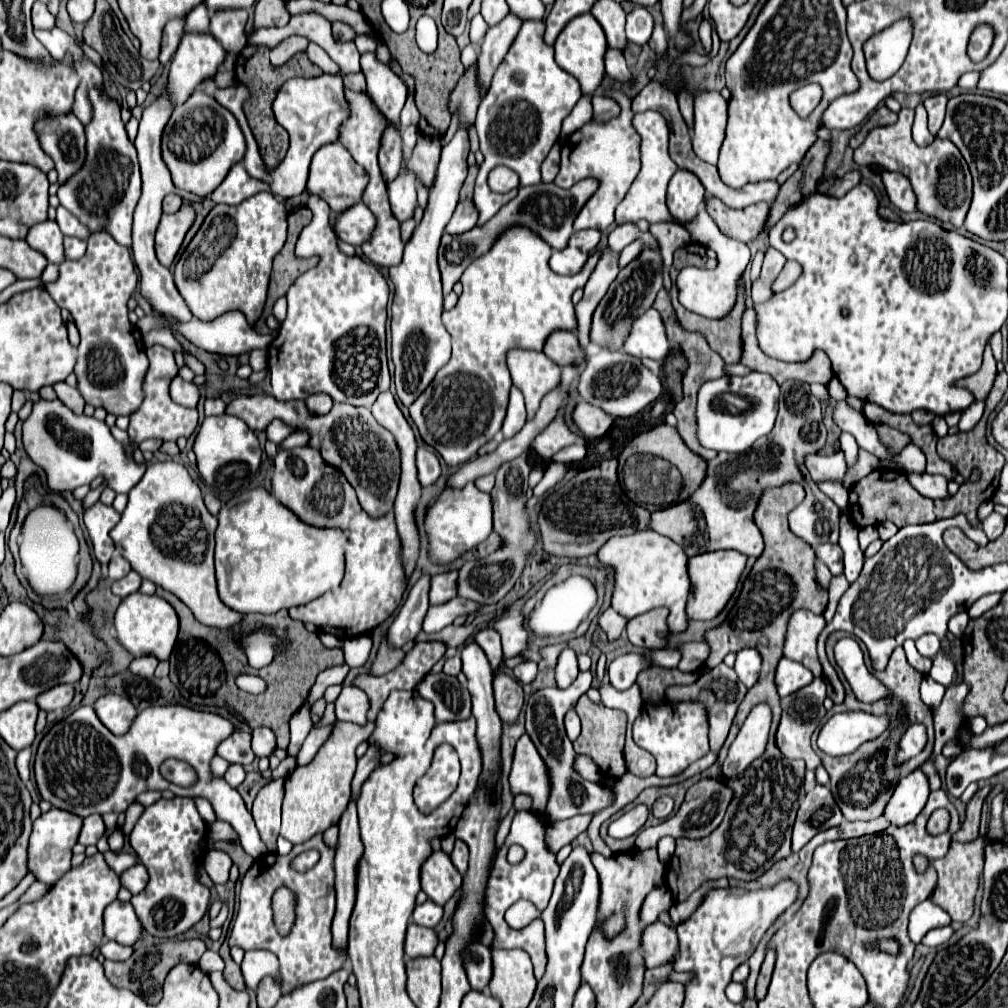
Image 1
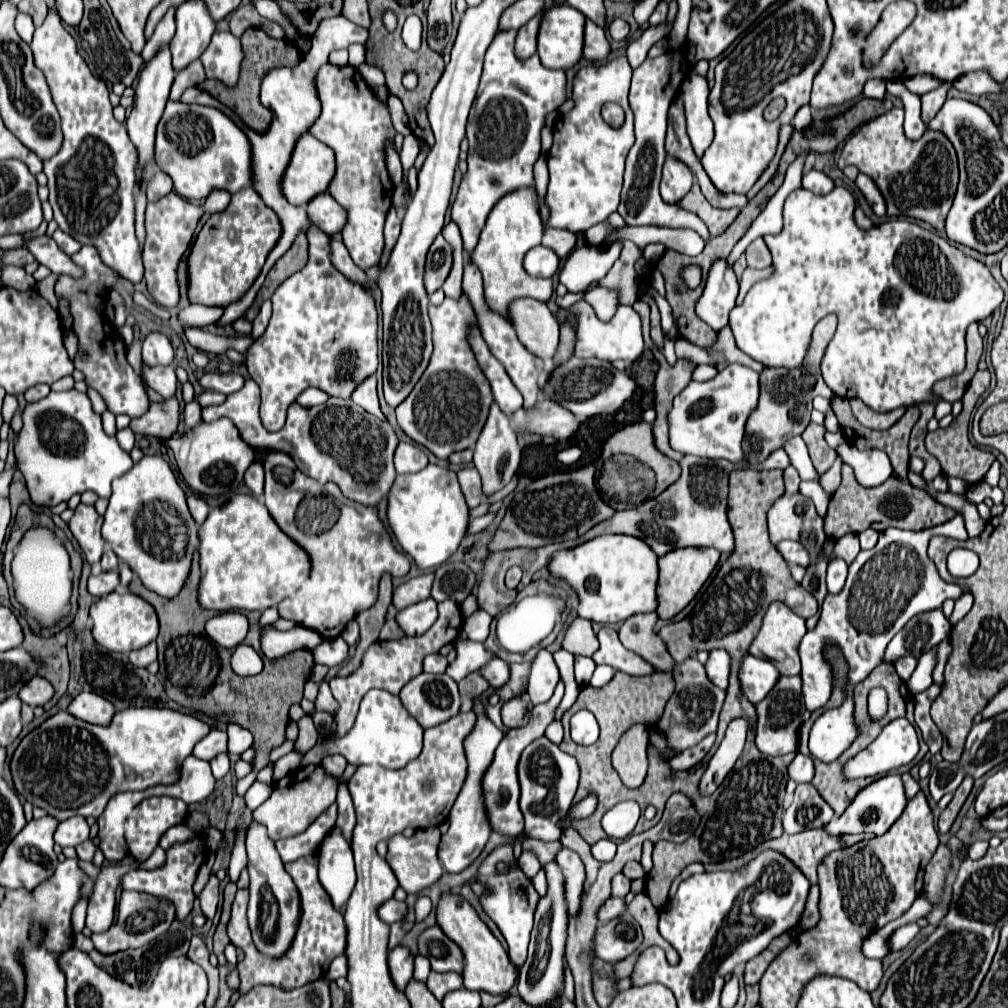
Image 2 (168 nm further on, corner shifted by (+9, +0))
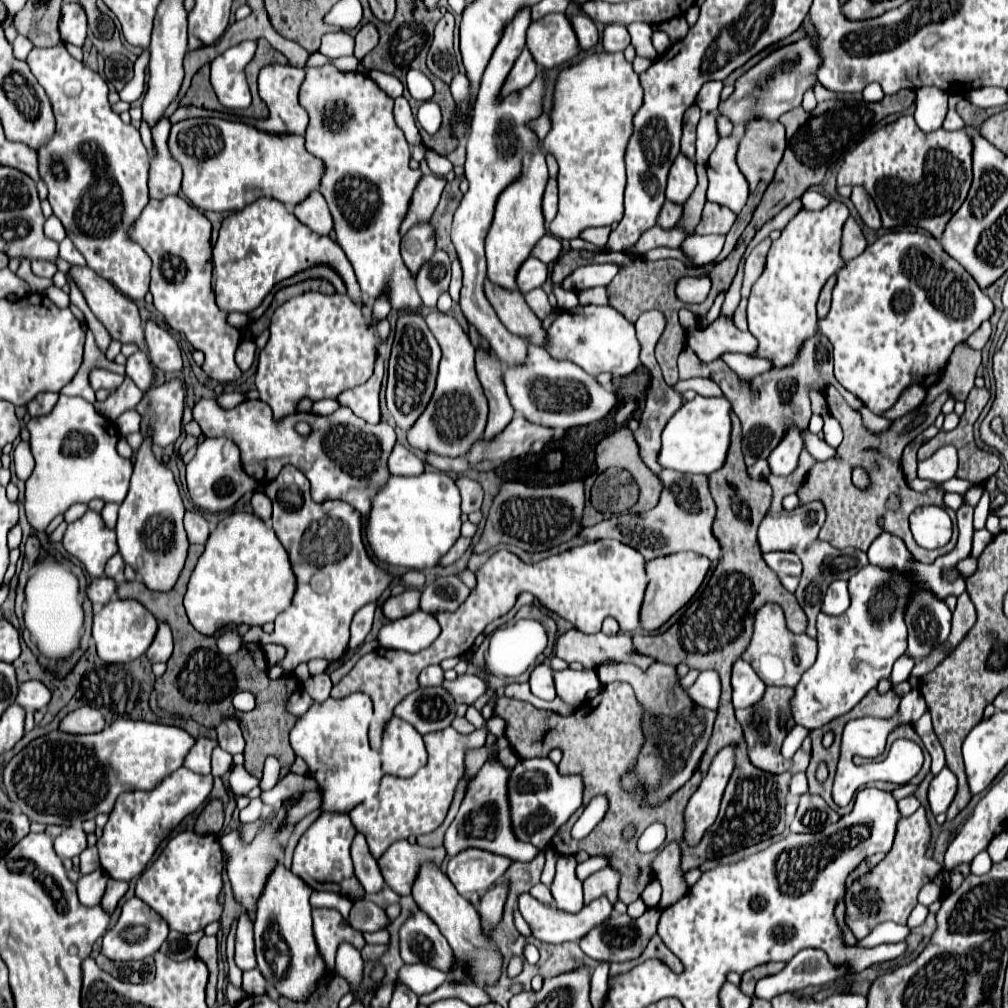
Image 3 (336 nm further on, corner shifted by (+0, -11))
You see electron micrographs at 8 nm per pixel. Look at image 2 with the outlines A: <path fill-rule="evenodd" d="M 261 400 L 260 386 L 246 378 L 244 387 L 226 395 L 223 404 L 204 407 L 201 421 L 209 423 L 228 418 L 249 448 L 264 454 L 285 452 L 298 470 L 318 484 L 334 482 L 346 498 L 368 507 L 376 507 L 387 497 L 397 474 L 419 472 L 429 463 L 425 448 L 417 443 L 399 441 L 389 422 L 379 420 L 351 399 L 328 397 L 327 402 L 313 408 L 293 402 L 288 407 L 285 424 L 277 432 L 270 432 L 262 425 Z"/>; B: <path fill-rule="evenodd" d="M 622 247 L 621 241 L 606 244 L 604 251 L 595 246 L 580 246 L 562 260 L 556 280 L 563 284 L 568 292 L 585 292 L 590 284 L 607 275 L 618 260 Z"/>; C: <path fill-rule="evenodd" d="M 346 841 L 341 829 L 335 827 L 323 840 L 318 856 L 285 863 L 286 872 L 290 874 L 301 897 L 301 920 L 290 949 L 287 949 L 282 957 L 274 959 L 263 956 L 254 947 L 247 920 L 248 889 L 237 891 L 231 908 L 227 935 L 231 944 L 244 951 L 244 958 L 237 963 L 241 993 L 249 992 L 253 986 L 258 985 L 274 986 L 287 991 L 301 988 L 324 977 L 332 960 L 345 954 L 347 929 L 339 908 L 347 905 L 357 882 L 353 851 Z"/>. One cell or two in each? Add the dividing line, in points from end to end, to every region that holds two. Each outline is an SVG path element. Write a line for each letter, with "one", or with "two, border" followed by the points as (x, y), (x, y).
A: two, border (399, 441), (395, 445), (392, 461), (397, 473)
B: one
C: two, border (318, 856), (317, 875), (319, 883), (329, 896), (331, 903), (338, 909)

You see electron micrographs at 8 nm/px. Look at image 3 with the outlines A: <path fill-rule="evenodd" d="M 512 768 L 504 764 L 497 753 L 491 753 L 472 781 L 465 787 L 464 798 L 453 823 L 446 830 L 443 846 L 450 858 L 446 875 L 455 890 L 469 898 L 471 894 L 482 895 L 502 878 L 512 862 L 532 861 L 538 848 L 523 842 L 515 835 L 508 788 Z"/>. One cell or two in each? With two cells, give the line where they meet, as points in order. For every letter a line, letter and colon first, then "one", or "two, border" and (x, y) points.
A: two, border (450, 858), (464, 848), (476, 847), (501, 854), (512, 861)

